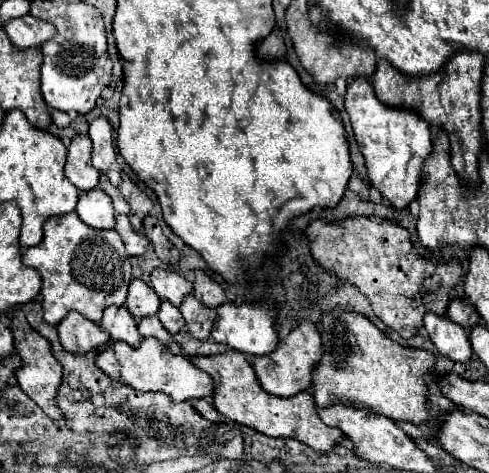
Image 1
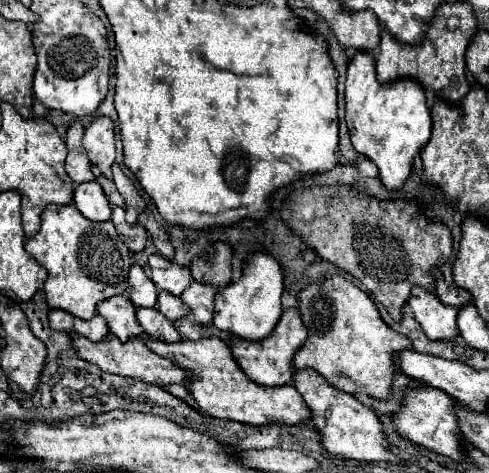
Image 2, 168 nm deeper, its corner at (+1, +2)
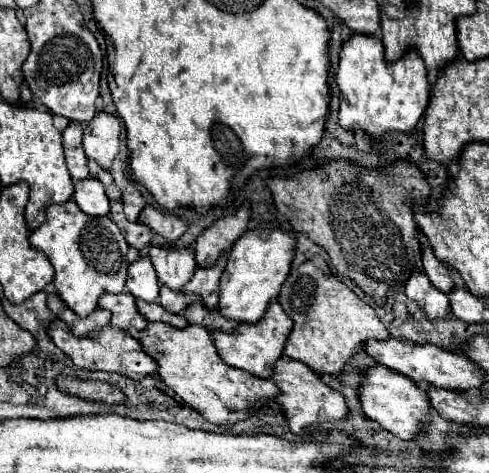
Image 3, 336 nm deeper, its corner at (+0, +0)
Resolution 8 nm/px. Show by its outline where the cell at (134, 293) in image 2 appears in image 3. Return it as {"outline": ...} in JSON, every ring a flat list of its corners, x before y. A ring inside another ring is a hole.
{"outline":[[141,256,139,260,135,260,129,266,127,288,135,298,143,298,147,302,157,300,159,282,157,282,157,274,153,270,153,264,149,262,147,256]]}

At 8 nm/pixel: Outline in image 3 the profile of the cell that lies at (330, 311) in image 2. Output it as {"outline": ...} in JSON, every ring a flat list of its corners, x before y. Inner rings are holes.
{"outline":[[313,256,311,260,299,264,297,270,291,270,277,300,287,316,291,316,295,322,283,352,289,358,307,364,311,370,323,370,325,374,343,372,347,358,363,348,367,338,389,338,389,332,375,310,351,288,347,288,335,274,331,274,327,262,321,256]]}

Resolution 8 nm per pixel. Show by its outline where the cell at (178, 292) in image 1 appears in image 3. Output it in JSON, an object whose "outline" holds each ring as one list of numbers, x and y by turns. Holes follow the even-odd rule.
{"outline":[[151,246,149,258,155,266,157,278,163,286,171,290,181,290,183,284,195,272,195,254,191,248,177,248,177,246]]}

